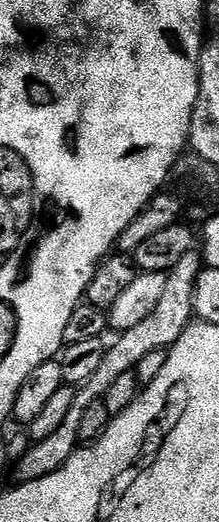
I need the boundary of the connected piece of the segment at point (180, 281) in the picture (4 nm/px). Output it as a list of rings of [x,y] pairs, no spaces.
[[[196,250],[188,251],[173,265],[166,276],[167,284],[163,289],[162,300],[156,306],[155,312],[151,313],[146,320],[135,325],[134,329],[122,332],[109,351],[102,354],[99,368],[95,371],[89,382],[84,384],[73,397],[71,413],[67,413],[67,421],[55,429],[46,439],[36,440],[33,448],[17,463],[18,480],[28,481],[42,479],[55,469],[59,469],[73,455],[79,447],[79,423],[83,421],[83,413],[95,402],[100,402],[108,393],[110,387],[123,375],[136,370],[139,362],[146,359],[147,354],[172,347],[180,335],[193,321],[194,287],[197,278],[203,269],[200,254]]]

